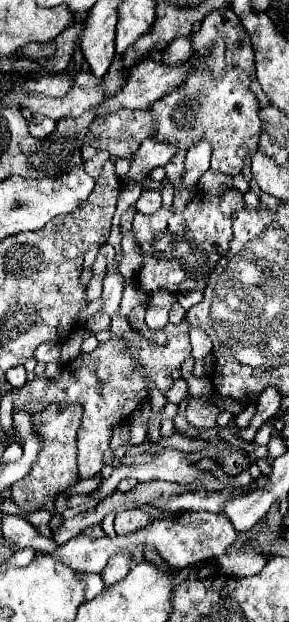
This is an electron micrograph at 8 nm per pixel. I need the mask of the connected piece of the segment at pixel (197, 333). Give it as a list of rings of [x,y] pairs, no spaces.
[[[200,329],[190,331],[190,341],[192,341],[192,357],[194,359],[204,359],[212,351],[210,337],[204,335]]]

